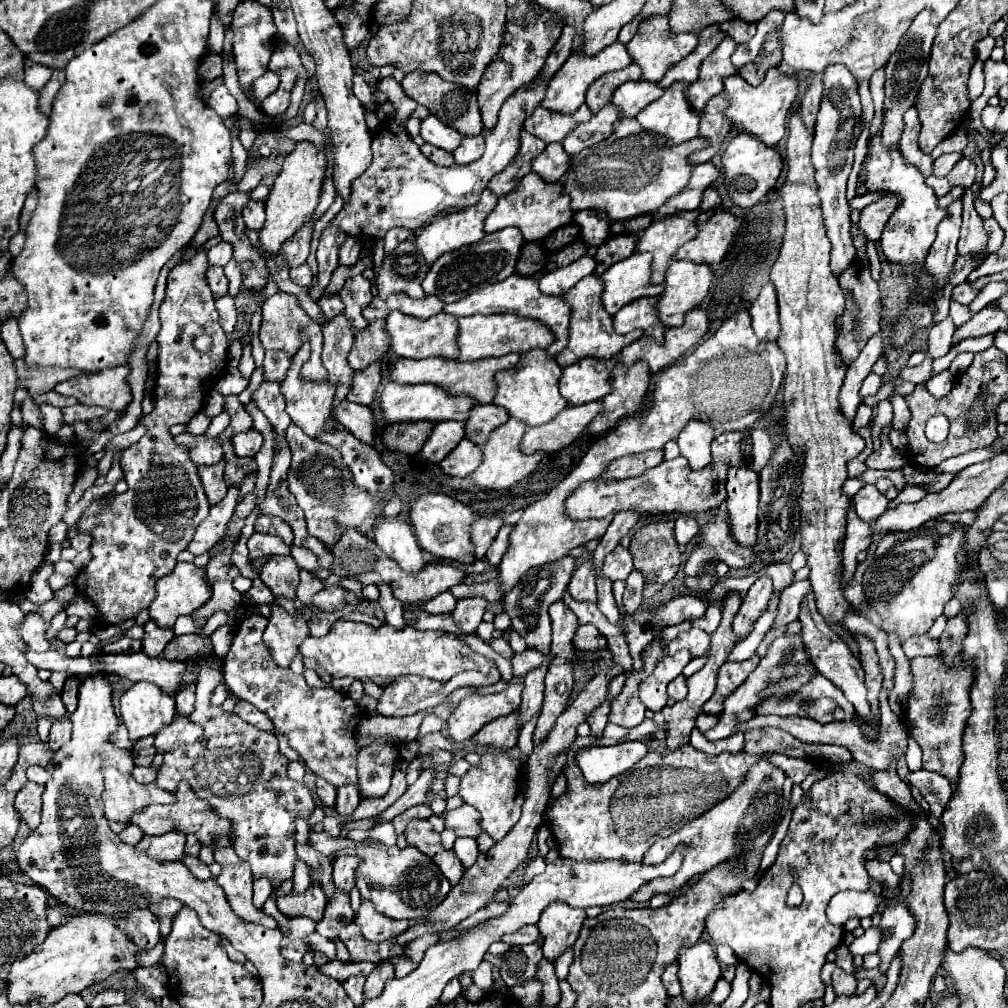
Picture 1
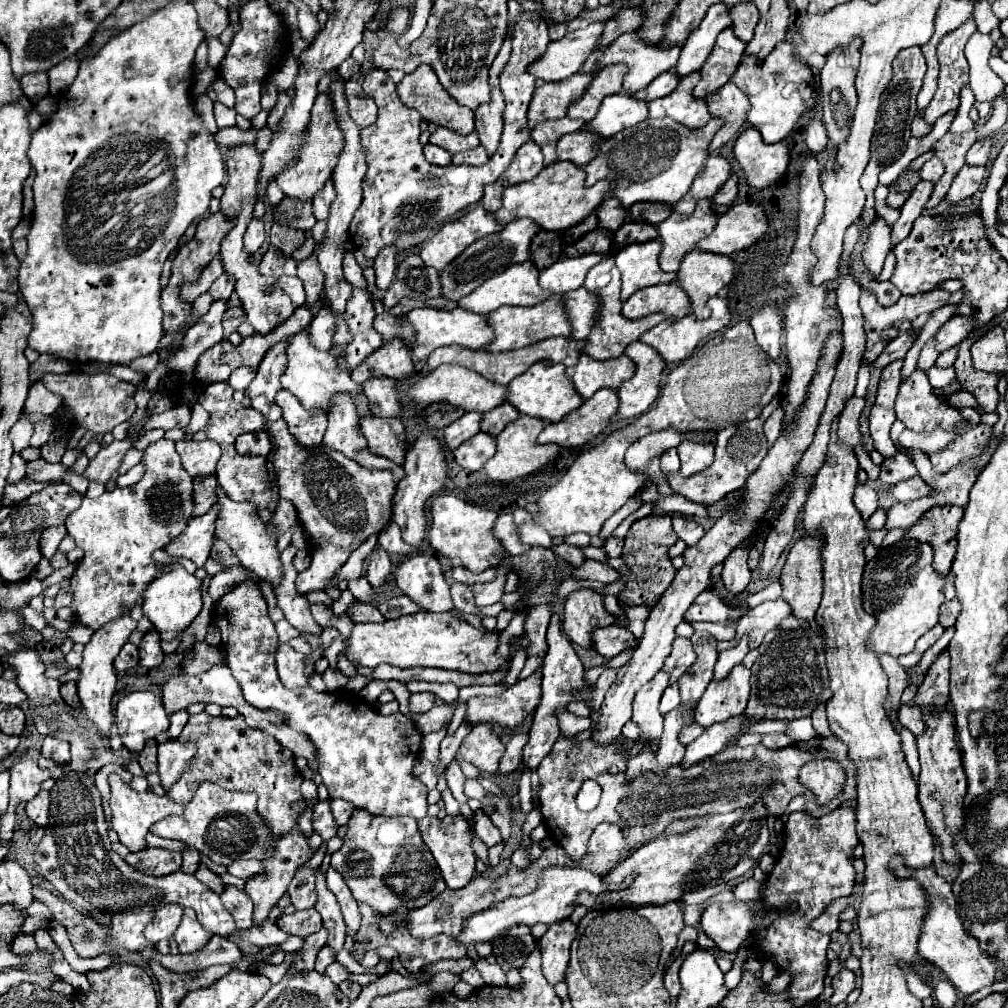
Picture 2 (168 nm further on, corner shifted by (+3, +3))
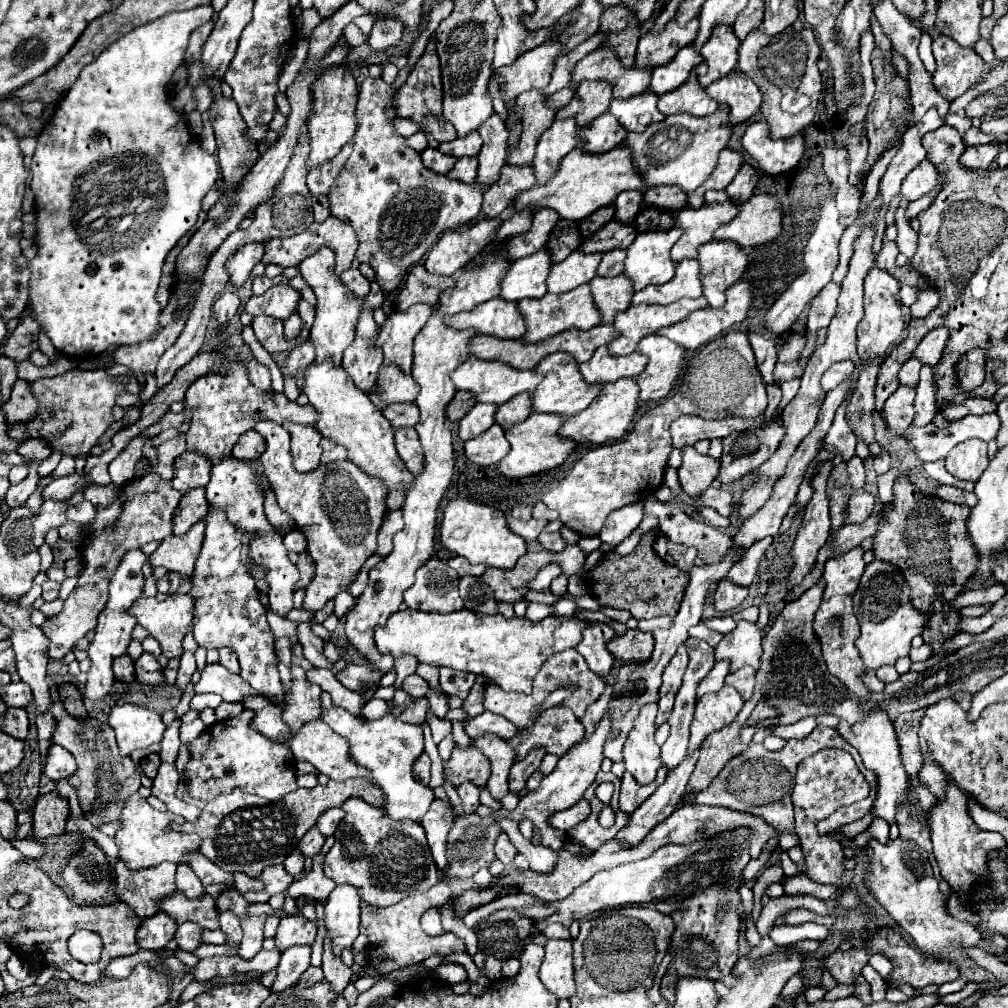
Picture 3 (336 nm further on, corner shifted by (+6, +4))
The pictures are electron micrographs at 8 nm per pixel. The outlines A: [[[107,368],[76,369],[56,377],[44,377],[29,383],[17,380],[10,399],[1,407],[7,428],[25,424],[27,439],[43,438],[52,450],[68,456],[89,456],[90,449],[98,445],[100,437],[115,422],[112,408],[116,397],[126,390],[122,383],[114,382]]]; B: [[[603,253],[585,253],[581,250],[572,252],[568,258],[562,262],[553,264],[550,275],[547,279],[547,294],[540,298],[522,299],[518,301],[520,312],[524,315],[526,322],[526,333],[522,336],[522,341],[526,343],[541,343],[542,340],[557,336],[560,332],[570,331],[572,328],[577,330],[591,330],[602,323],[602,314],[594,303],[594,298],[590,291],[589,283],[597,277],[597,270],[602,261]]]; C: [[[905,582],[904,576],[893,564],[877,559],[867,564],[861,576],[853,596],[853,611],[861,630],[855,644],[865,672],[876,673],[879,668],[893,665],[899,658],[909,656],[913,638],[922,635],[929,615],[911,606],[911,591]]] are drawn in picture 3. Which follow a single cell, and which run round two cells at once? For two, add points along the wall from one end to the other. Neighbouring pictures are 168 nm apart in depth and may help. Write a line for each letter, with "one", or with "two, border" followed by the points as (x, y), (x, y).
A: two, border (30, 383), (29, 388), (36, 401), (37, 409), (32, 418), (25, 424)
B: two, border (588, 283), (582, 283), (573, 289), (560, 293), (547, 293)
C: one

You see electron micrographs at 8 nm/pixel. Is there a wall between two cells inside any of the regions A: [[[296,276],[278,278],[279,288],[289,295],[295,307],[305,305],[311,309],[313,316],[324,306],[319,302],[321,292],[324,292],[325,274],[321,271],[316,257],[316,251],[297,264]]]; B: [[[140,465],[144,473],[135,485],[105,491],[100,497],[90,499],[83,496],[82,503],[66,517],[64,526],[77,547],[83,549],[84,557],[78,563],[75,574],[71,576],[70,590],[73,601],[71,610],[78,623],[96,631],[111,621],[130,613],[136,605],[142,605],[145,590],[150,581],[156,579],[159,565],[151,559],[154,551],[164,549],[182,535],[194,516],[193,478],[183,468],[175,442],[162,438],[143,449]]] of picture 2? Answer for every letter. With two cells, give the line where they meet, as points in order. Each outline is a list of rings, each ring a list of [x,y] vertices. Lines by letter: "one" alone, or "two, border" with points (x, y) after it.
A: two, border (296, 275), (304, 288), (305, 304)
B: one

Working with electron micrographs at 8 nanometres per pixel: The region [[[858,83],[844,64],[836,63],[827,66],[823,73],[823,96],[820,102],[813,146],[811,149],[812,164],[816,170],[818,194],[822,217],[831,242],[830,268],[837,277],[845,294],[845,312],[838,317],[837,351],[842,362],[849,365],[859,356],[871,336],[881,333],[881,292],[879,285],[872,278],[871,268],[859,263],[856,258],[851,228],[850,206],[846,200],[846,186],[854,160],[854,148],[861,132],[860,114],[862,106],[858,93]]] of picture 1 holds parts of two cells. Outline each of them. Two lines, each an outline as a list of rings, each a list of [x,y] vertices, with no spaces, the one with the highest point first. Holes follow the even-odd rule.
[[[836,63],[827,66],[823,73],[823,96],[820,102],[813,146],[811,149],[812,164],[816,170],[815,179],[818,183],[818,194],[822,209],[822,217],[831,242],[830,268],[837,279],[849,265],[858,263],[854,248],[850,219],[850,206],[846,200],[846,186],[854,160],[854,148],[861,132],[860,114],[862,106],[858,93],[858,83],[844,64]]]
[[[862,263],[849,265],[845,272],[841,273],[839,284],[845,294],[845,312],[838,317],[838,333],[837,333],[837,351],[841,355],[842,362],[849,365],[856,357],[859,356],[864,345],[870,340],[871,336],[881,333],[881,292],[879,285],[872,278],[871,268]]]

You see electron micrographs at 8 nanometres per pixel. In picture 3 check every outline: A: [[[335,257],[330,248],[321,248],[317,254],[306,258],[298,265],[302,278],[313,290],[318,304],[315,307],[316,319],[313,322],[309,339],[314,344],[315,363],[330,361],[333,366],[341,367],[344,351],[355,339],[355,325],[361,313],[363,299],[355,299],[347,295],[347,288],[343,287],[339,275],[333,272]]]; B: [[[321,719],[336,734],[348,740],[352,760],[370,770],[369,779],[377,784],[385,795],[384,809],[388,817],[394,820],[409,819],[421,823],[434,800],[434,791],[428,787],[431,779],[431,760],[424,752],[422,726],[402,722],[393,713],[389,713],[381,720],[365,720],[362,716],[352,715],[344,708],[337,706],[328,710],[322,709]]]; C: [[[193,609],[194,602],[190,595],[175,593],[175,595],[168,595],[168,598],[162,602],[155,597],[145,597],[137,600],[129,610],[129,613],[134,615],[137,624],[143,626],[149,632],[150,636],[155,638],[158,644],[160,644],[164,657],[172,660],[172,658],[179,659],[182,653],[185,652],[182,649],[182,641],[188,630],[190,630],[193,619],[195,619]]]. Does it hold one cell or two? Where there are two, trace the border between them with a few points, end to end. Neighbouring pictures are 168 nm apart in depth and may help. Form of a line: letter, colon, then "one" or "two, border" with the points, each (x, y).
A: one
B: two, border (424, 752), (411, 765), (411, 775), (419, 783), (427, 785)
C: one

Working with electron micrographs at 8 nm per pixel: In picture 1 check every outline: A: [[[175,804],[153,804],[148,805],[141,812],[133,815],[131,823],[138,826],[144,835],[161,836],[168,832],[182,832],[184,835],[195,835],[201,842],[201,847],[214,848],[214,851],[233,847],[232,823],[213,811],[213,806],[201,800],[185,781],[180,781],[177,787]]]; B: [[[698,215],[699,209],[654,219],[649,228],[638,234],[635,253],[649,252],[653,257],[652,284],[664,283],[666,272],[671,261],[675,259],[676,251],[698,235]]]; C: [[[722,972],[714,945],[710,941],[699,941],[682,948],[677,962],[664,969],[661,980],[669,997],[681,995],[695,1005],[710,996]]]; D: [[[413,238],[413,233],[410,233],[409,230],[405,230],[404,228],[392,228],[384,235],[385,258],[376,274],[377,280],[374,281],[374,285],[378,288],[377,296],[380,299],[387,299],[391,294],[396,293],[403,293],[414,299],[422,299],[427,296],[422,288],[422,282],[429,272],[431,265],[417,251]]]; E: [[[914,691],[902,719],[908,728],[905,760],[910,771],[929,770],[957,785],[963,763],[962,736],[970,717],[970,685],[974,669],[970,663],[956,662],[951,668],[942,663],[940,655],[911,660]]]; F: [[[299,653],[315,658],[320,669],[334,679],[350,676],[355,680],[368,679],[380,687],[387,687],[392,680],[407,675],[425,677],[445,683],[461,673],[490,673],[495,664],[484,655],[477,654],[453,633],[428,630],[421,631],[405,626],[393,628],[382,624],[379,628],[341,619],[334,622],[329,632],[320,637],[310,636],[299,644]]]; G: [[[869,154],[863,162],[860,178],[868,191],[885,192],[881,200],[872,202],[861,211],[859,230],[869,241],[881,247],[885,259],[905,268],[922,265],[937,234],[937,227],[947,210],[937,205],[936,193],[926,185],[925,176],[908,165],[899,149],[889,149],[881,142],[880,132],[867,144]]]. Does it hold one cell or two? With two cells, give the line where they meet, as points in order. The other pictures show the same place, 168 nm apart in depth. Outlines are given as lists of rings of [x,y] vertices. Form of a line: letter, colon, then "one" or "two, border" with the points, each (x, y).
A: one
B: one
C: two, border (677, 962), (677, 977), (680, 982), (681, 994)
D: two, border (412, 238), (402, 241), (385, 256)
E: two, border (909, 737), (915, 741), (919, 749), (920, 762), (923, 768)
F: one
G: two, border (884, 193), (897, 196), (900, 202), (884, 225), (878, 244)

